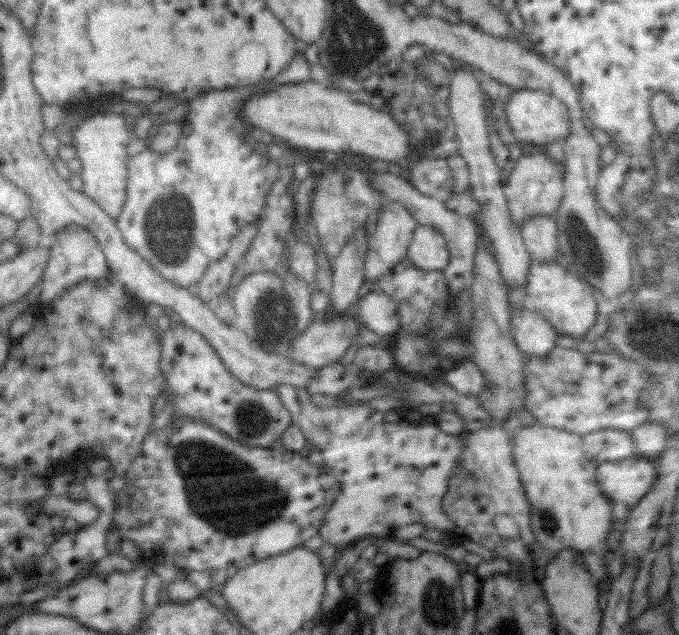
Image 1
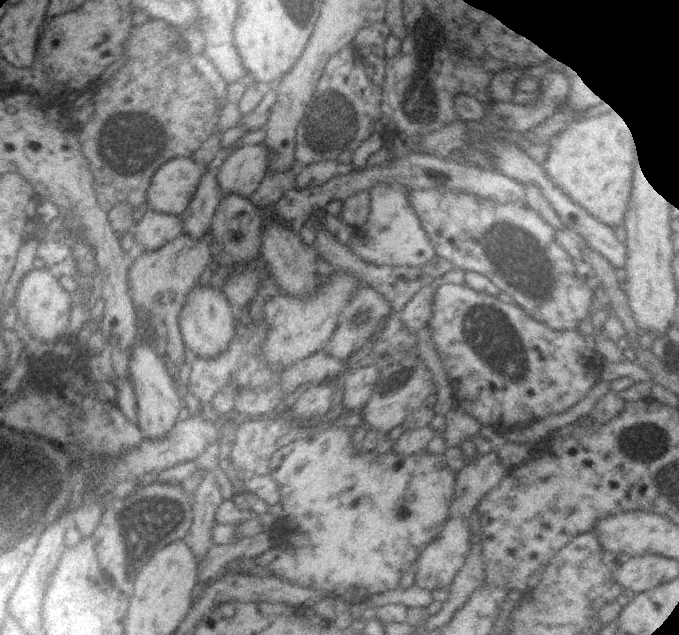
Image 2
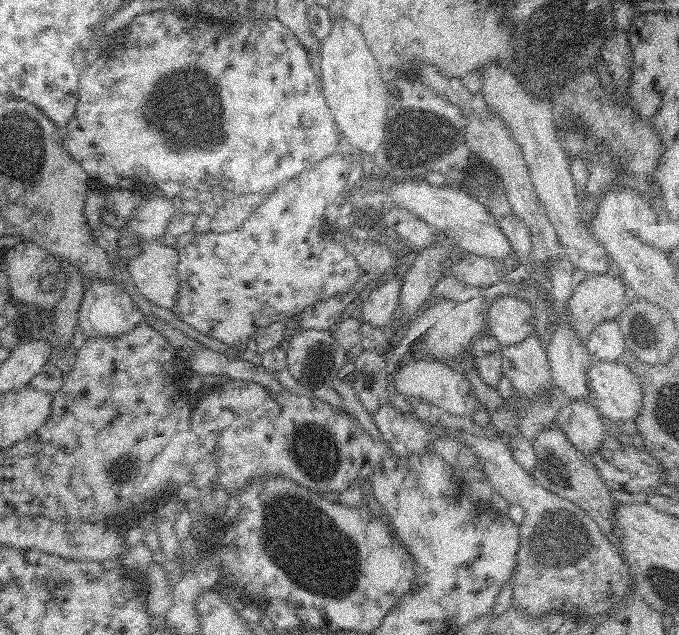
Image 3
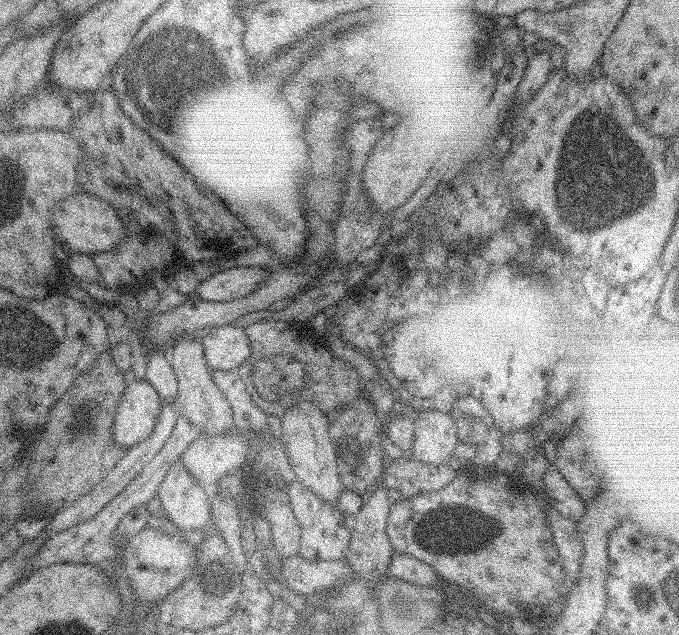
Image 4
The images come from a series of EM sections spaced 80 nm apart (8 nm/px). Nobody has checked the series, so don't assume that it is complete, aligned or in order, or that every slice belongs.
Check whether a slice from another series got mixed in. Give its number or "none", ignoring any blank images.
none

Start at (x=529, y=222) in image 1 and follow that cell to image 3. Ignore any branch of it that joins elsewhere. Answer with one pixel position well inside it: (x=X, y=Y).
(x=605, y=344)

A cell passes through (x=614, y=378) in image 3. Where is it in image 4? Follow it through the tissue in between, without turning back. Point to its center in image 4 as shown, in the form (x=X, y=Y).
(x=136, y=415)

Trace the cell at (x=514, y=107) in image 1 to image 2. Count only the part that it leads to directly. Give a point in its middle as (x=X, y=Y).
(x=45, y=307)

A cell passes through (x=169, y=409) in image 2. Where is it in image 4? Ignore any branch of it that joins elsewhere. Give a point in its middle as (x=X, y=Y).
(x=230, y=285)

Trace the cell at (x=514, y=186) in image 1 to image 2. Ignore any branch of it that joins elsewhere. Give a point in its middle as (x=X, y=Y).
(x=165, y=280)

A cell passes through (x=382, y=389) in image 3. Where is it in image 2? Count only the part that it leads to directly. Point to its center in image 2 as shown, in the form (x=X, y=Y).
(x=415, y=313)

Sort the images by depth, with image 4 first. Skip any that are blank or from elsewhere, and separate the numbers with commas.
4, 2, 3, 1

